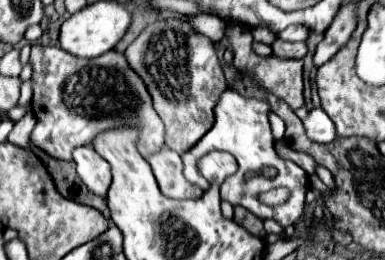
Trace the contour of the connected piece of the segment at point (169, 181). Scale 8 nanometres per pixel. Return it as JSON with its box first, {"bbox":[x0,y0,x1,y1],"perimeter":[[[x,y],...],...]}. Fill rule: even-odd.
{"bbox":[148,148,202,198],"perimeter":[[[162,148],[158,154],[148,158],[148,164],[152,166],[152,172],[156,176],[156,182],[160,186],[160,192],[166,198],[200,198],[202,190],[198,186],[192,186],[182,170],[182,158],[178,152],[170,148]]]}

